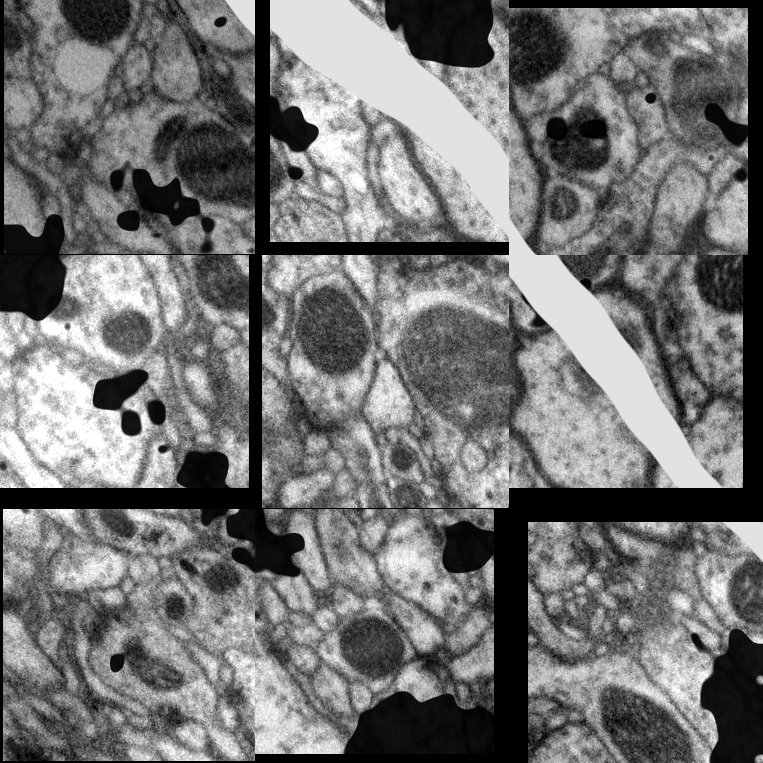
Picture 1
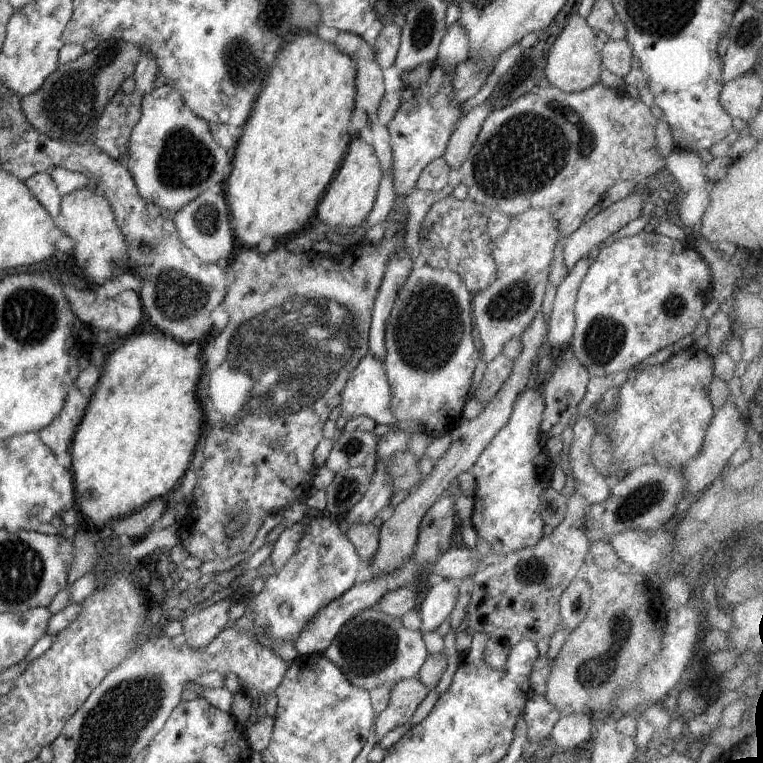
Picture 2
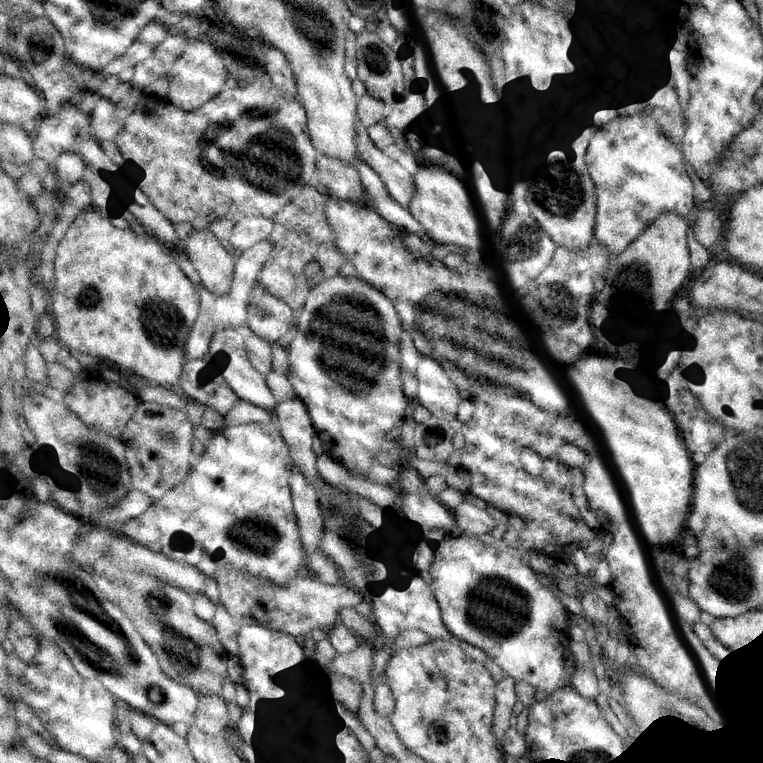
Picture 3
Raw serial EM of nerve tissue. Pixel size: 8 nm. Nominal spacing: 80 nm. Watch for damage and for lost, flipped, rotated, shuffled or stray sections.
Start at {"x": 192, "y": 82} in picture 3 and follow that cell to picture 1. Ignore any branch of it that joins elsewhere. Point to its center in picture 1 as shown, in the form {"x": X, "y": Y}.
{"x": 176, "y": 74}

